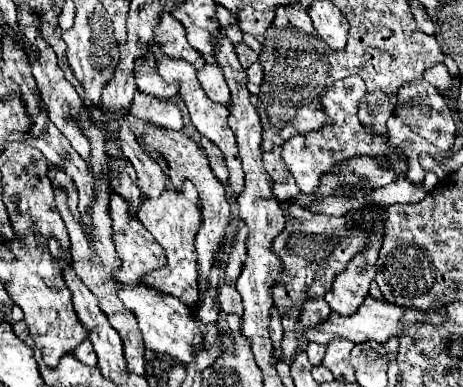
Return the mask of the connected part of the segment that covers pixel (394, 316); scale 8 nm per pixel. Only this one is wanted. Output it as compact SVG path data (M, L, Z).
M368 295L354 315L340 317L340 315L332 313L328 317L328 321L322 323L320 327L308 329L306 337L308 337L308 341L316 341L316 343L322 343L322 345L330 343L332 339L350 339L354 343L364 343L364 341L376 339L378 343L386 343L390 337L394 337L394 335L400 333L400 321L404 319L406 313L408 313L406 307L400 307L400 305L390 303L386 299L374 299L372 295Z

